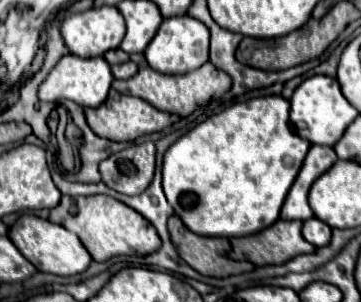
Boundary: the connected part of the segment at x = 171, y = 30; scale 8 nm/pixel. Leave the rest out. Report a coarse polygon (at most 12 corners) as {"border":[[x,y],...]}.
{"border":[[165,18],[145,58],[161,74],[209,60],[209,28]]}

